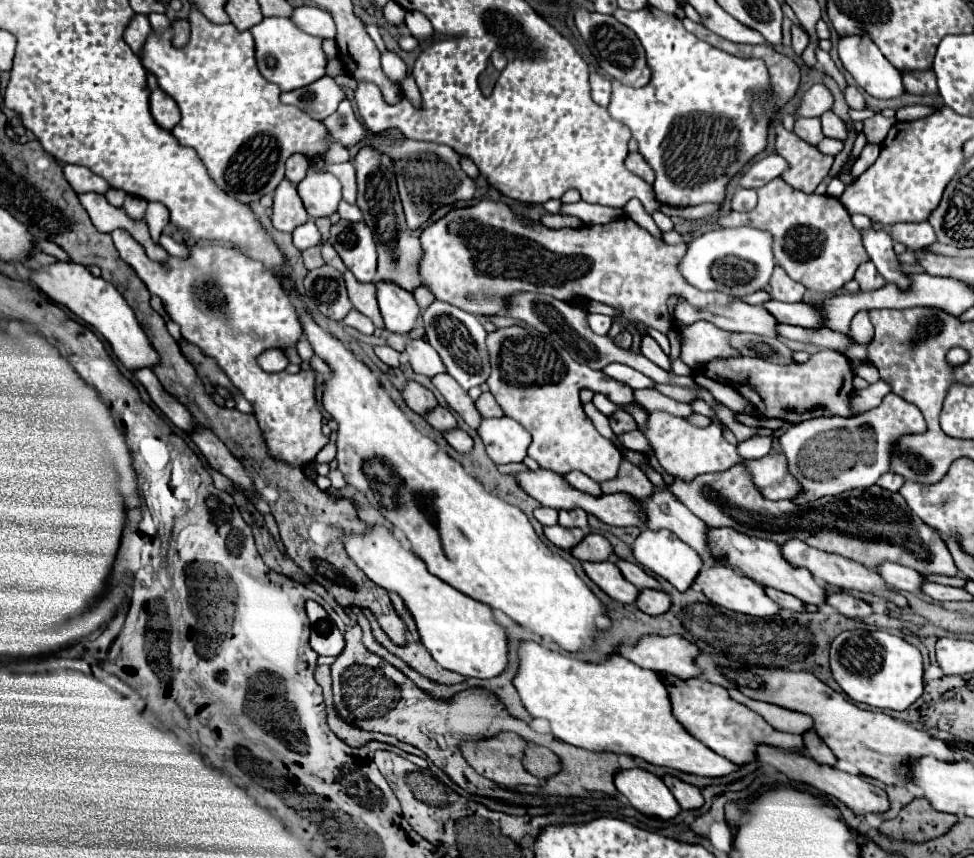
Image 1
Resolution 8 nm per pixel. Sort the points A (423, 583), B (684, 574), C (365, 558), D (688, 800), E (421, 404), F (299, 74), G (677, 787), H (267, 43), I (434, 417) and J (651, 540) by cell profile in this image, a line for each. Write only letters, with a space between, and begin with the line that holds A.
A C
B J
D G
E
F H
I

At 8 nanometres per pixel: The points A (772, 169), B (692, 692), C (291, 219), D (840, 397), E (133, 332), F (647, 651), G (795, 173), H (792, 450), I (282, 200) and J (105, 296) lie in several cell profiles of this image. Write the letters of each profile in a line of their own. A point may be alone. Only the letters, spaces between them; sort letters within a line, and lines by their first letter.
A
B
C I
D
E J
F
G
H

